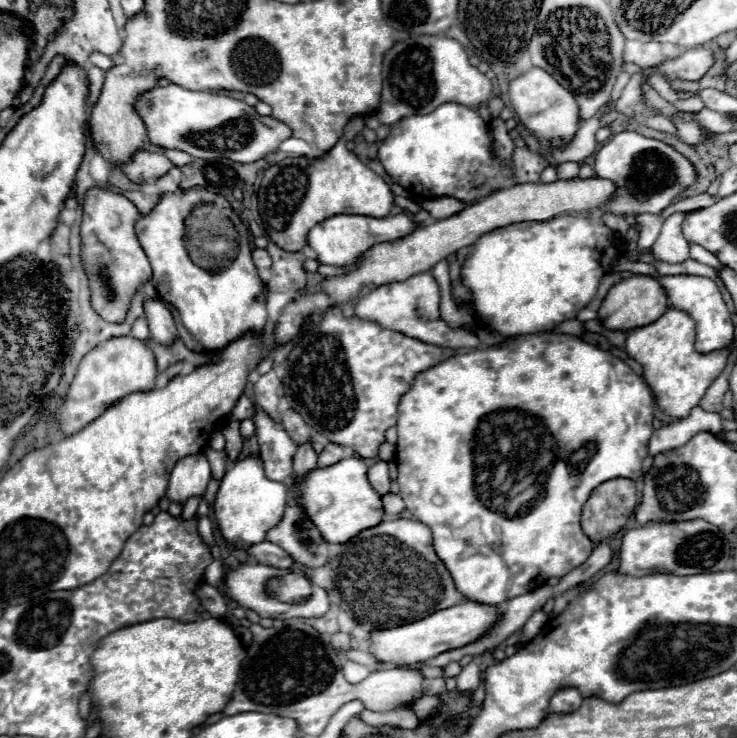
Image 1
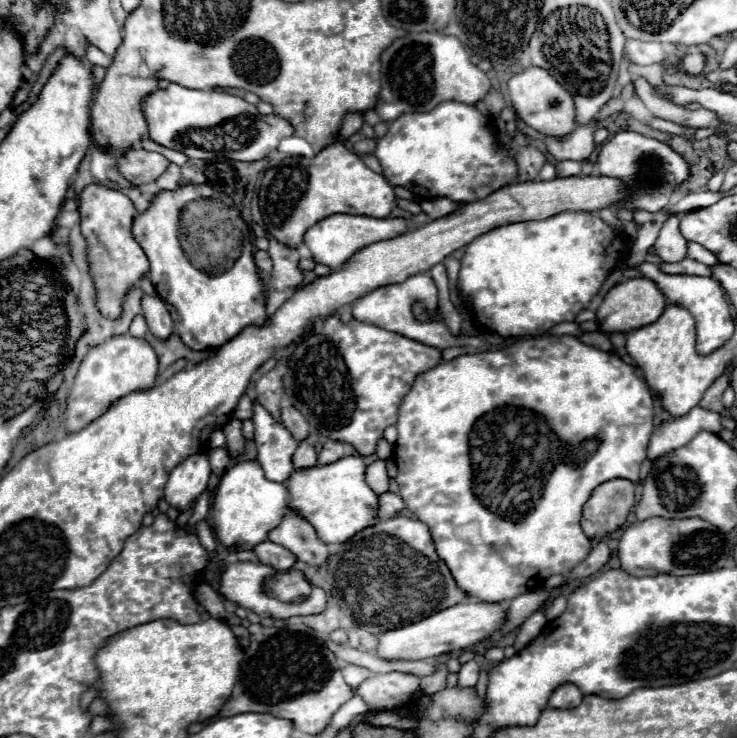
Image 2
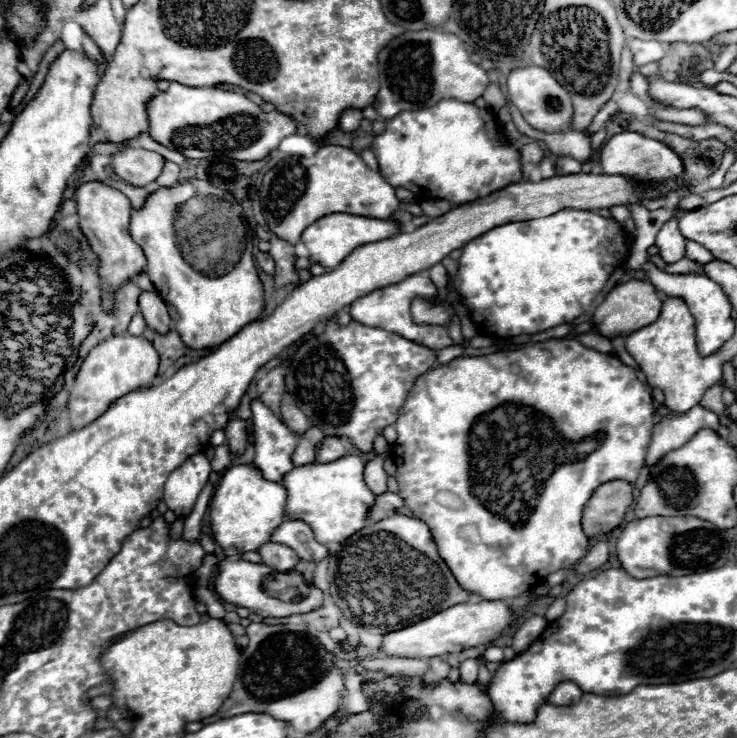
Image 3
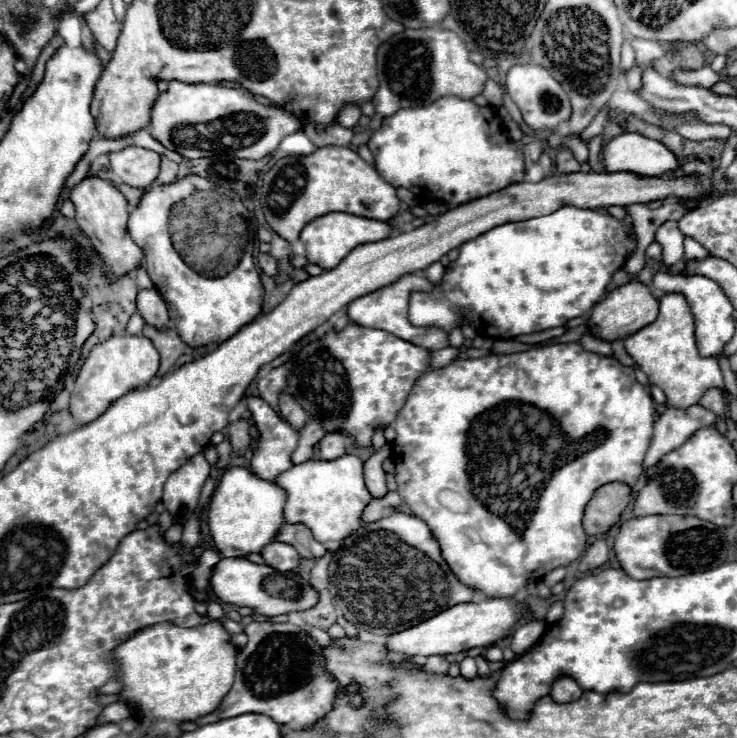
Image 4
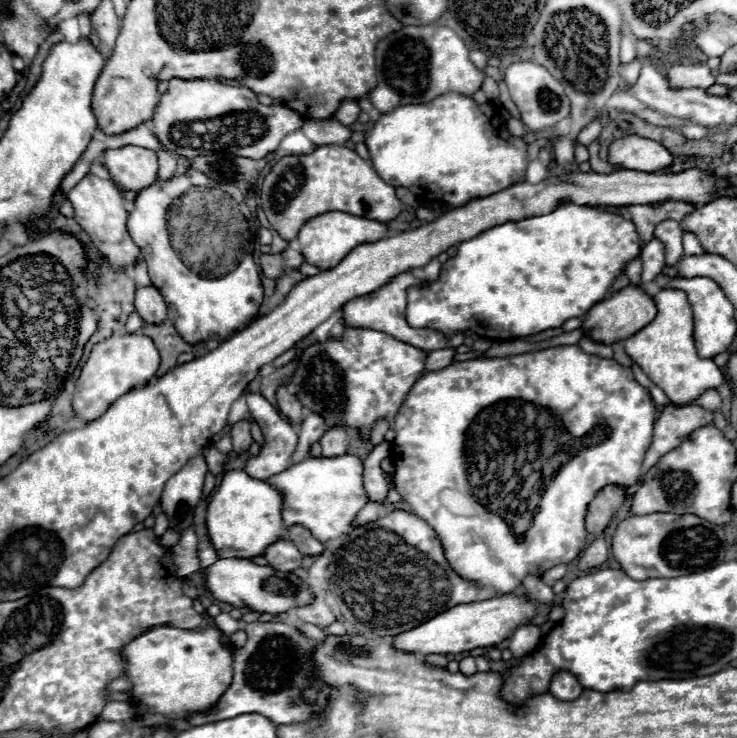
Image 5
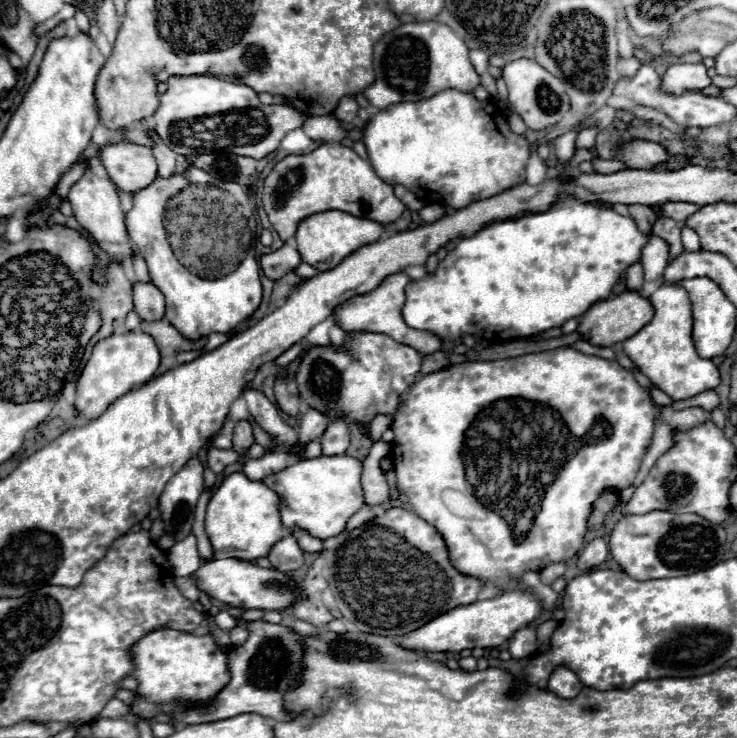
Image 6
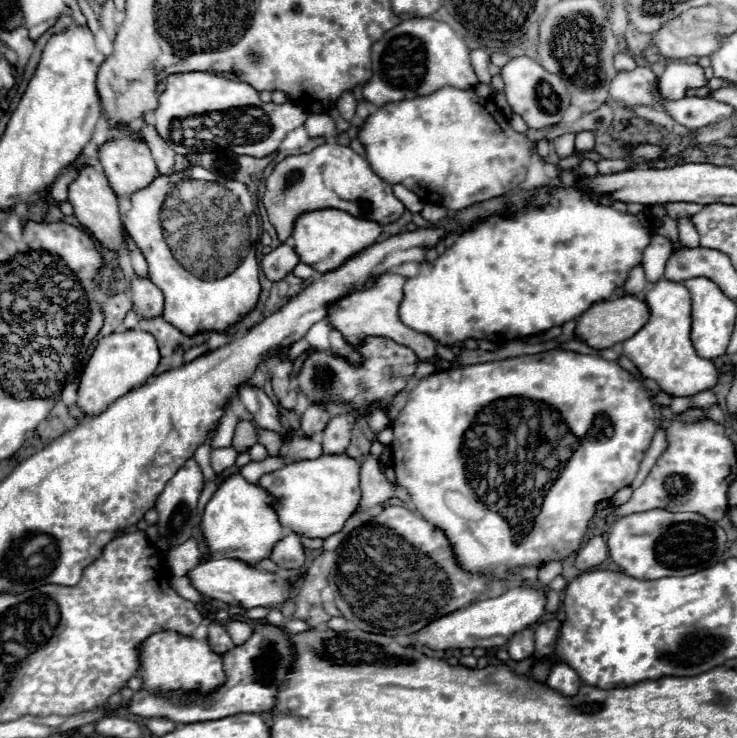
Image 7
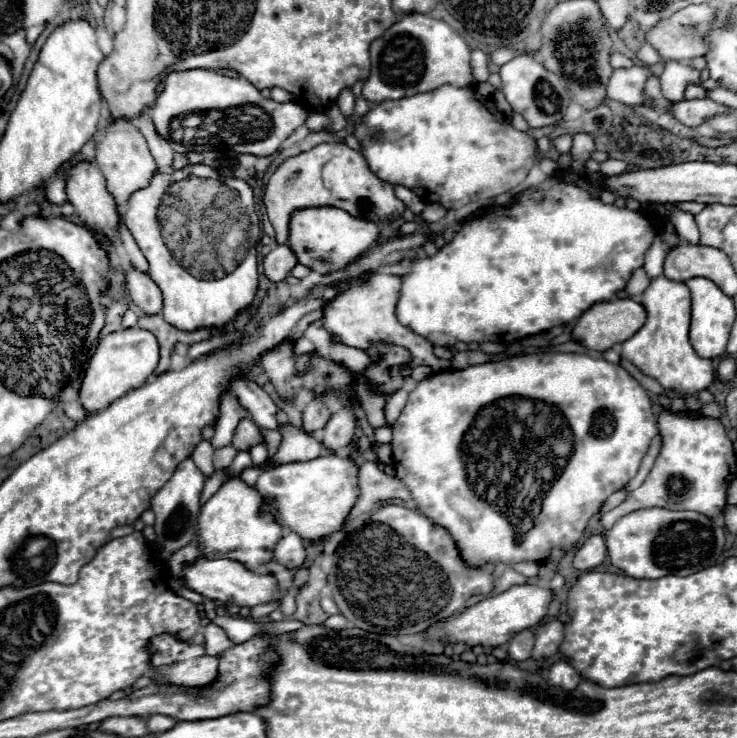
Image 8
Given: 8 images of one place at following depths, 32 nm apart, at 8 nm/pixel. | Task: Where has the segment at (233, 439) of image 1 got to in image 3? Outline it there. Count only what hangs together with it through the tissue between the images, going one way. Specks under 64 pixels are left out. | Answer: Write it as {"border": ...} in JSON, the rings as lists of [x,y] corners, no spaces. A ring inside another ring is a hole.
{"border":[[[236,418],[236,420],[230,420],[224,428],[224,434],[226,434],[226,442],[230,446],[230,452],[234,456],[238,454],[244,454],[244,448],[248,444],[248,438],[246,438],[246,424],[244,420]]]}

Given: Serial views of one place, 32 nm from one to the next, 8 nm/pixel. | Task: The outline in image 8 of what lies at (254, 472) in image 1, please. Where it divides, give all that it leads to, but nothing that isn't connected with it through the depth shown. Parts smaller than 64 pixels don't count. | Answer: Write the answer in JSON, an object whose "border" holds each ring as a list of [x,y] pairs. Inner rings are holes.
{"border":[[[240,476],[228,478],[220,490],[202,506],[198,516],[198,546],[206,558],[230,558],[242,562],[250,570],[266,560],[272,560],[276,542],[284,536],[284,528],[268,516],[264,508],[264,496],[254,486],[244,484]]]}

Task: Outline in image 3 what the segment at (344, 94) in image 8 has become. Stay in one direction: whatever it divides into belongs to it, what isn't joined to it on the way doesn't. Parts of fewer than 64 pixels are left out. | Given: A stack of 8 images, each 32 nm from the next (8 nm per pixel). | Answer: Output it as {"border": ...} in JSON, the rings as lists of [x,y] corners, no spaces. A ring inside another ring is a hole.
{"border":[[[349,108],[342,113],[339,126],[343,131],[354,132],[359,128],[362,118],[361,110]]]}

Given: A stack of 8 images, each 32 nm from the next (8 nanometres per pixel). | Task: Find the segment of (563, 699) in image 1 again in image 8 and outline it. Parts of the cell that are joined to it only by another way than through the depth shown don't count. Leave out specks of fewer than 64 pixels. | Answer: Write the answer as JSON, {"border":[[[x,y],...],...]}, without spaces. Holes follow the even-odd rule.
{"border":[[[560,658],[550,666],[548,682],[556,684],[558,688],[564,688],[566,692],[572,692],[572,688],[578,688],[580,684],[580,674],[568,664],[568,660]]]}

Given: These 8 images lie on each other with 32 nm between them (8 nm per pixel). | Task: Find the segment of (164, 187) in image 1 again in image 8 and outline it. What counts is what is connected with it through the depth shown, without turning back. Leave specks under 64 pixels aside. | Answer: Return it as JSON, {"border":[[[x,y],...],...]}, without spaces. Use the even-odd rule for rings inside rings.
{"border":[[[144,110],[140,114],[140,132],[144,134],[144,138],[148,140],[148,146],[150,146],[150,152],[158,164],[158,170],[160,172],[168,172],[168,168],[172,168],[172,158],[174,158],[174,150],[170,148],[170,144],[156,132],[154,124],[146,118],[148,116],[148,110]]]}

